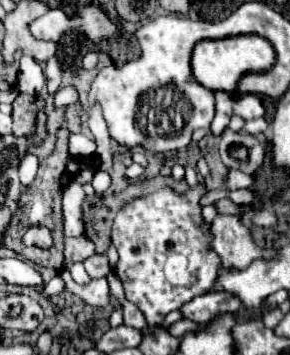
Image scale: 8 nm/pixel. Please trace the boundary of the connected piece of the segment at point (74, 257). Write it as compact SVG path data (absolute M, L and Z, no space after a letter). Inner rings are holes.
M78 237L78 239L64 239L66 243L66 251L64 251L64 265L70 267L72 263L76 261L84 261L86 257L94 255L96 249L94 249L94 243L88 239L88 237Z

